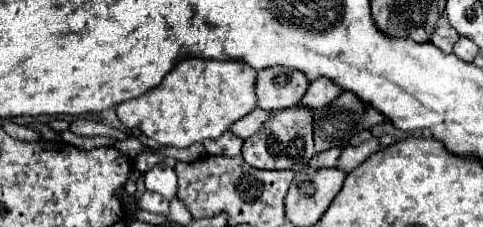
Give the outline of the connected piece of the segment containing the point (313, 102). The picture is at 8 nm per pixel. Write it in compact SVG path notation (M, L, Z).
M318 78L314 82L310 82L308 92L302 96L300 106L306 106L310 110L314 108L322 108L326 104L330 104L338 94L342 92L340 86L336 86L332 80L328 78Z

